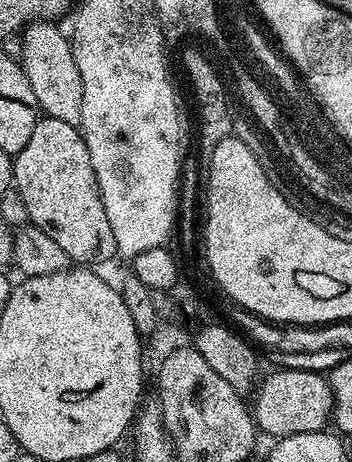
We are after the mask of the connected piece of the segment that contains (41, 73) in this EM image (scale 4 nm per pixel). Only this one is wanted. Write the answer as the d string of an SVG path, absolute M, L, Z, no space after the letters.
M41 21L24 28L24 40L20 43L20 51L24 54L22 66L41 112L50 119L79 124L82 117L82 73L78 73L74 61L71 38L56 27L59 26L55 22Z

